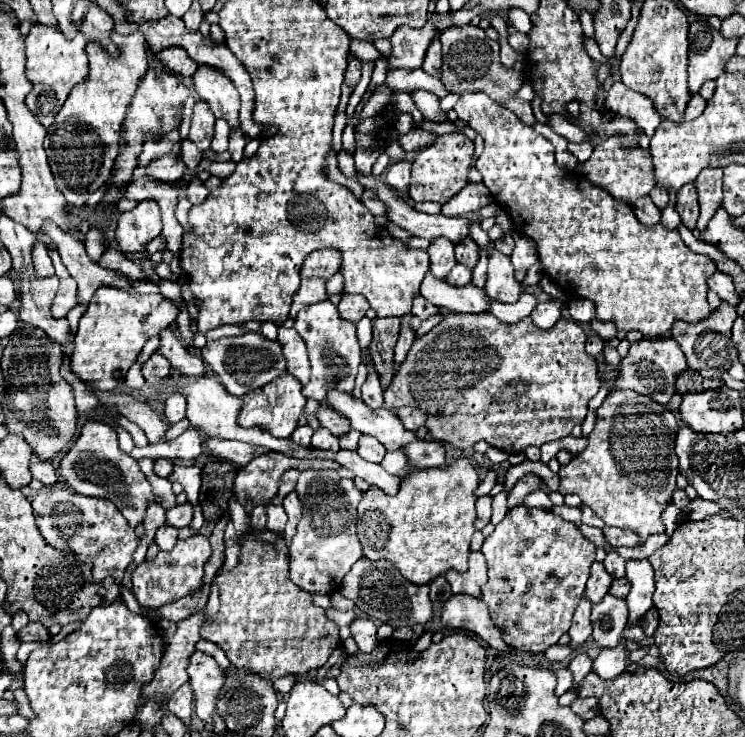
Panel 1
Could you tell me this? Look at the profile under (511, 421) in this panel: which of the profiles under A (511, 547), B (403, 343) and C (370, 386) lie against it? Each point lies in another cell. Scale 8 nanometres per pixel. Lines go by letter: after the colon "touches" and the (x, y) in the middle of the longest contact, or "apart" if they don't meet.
A: apart
B: touches (405, 358)
C: touches (383, 398)

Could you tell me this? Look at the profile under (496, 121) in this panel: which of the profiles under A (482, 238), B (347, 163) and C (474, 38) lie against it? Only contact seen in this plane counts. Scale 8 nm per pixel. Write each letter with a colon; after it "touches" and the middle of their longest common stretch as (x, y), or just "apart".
A: apart
B: apart
C: touches (501, 104)

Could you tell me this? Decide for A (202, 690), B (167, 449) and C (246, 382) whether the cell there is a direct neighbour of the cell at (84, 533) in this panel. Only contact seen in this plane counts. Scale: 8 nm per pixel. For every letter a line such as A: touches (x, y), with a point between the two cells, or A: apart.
A: apart
B: apart
C: apart

